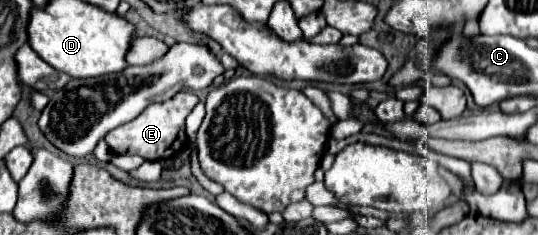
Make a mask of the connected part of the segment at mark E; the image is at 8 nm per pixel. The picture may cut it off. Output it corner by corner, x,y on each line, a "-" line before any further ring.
178,92
174,98
160,102
160,104
152,104
150,108
146,108
138,118
120,124
118,128
114,128
112,132
108,132
106,142
110,146
112,152
116,154
138,154
146,160
166,160
172,158
178,150
170,150
170,146
174,144
176,138
184,140
184,148
188,146
188,138
186,138
186,130
184,130
184,120
190,114
190,110
198,104
198,98
192,92

